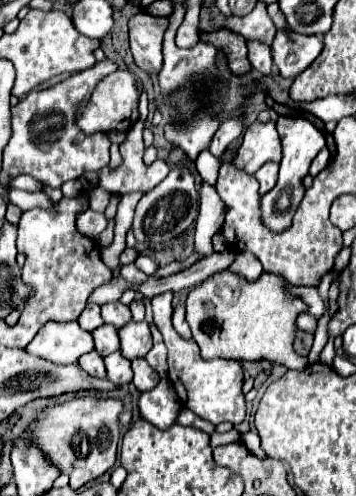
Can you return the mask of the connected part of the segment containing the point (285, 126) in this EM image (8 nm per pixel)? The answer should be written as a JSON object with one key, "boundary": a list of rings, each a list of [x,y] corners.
{"boundary":[[[281,115],[275,125],[277,125],[281,145],[283,145],[279,181],[267,195],[261,197],[259,211],[261,211],[261,223],[271,231],[281,233],[291,225],[293,215],[295,215],[295,211],[297,211],[297,207],[299,207],[299,203],[303,199],[303,193],[305,193],[305,187],[303,187],[301,181],[307,175],[311,161],[325,147],[327,141],[325,141],[325,133],[321,129],[313,127],[311,123],[307,123],[307,117],[301,117],[301,115]]]}

